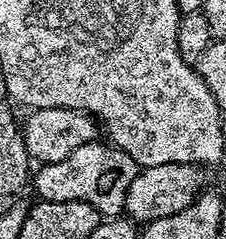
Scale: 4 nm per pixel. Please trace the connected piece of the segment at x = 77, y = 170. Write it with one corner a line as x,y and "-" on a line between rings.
100,139
86,143
82,147
74,147
74,151
70,151
70,155
66,155
66,159
49,165
41,164
37,169
40,170
37,173
35,170
34,173
34,189
36,185
37,194
35,196
39,200
85,201
93,205
100,213
101,218
104,219
118,217
124,213
126,191
130,191
130,183
134,183
138,172
136,161
130,155
126,155
126,151
122,151
118,146
105,143

